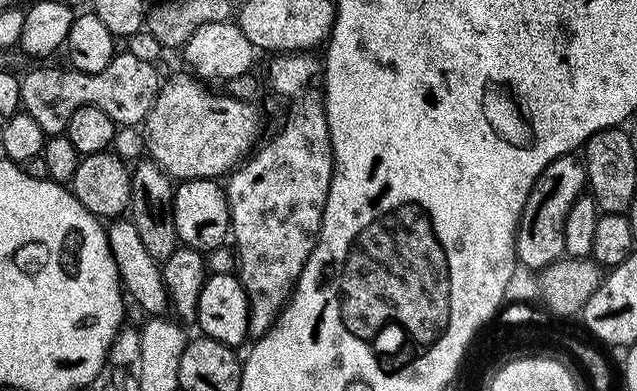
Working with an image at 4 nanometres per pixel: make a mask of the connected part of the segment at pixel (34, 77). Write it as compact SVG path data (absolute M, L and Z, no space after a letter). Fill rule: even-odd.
M127 52L116 53L110 60L110 64L106 64L106 68L97 74L84 74L80 70L73 70L71 68L59 70L56 66L44 65L48 64L37 65L40 66L37 70L28 70L25 74L22 74L20 78L20 104L23 113L28 114L36 121L38 128L42 128L42 132L46 136L64 134L68 129L70 116L83 106L102 108L118 126L139 125L143 123L150 111L152 111L153 102L160 87L160 79L158 80L154 70L156 69L155 65L141 58L136 58L136 56Z

